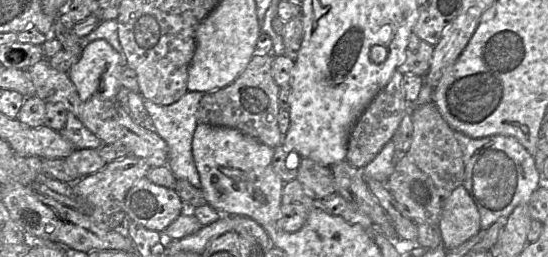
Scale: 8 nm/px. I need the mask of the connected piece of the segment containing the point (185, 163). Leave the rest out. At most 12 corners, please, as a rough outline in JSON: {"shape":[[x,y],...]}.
{"shape":[[187,91],[171,105],[144,100],[150,127],[168,147],[176,179],[201,189],[192,140],[199,101]]}

